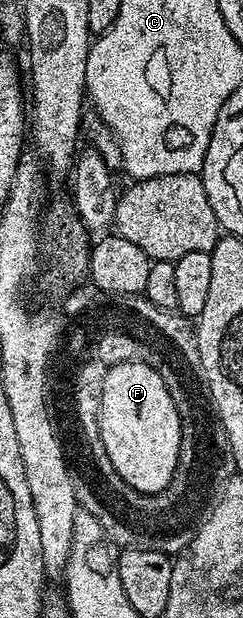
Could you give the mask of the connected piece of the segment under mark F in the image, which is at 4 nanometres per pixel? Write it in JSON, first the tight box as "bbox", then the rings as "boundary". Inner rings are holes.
{"bbox":[100,363,181,495],"boundary":[[[118,363],[105,373],[105,389],[100,411],[100,439],[113,467],[133,487],[145,495],[166,492],[179,469],[181,421],[177,405],[161,381],[161,373],[144,363]]]}

